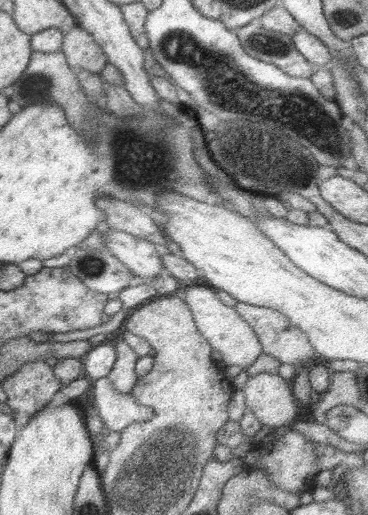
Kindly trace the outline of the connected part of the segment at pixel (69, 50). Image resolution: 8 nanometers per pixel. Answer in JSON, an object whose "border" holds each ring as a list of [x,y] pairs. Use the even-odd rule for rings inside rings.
{"border":[[[74,26],[68,34],[64,34],[60,52],[64,52],[68,66],[76,74],[82,70],[92,72],[92,74],[100,74],[104,70],[104,66],[108,64],[102,48],[94,42],[90,32],[86,32],[78,26]]]}

